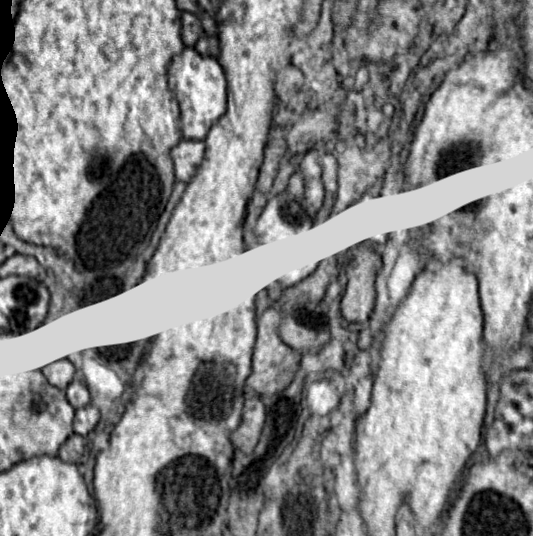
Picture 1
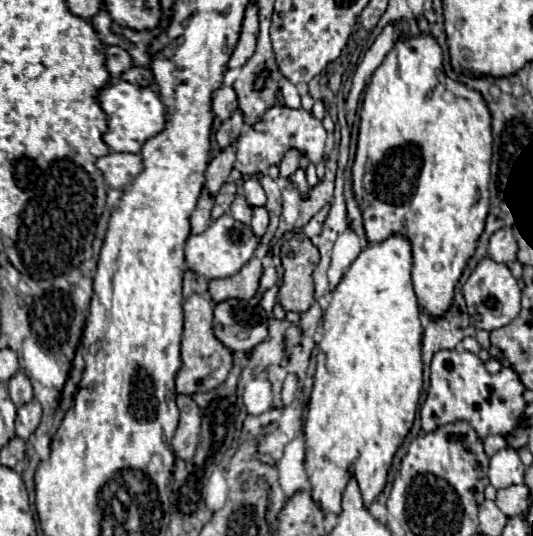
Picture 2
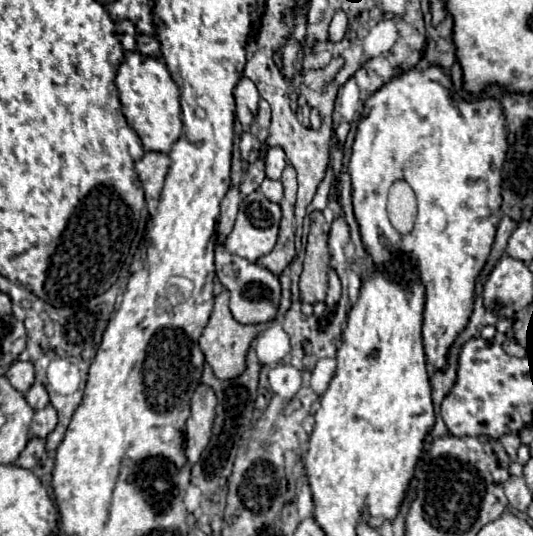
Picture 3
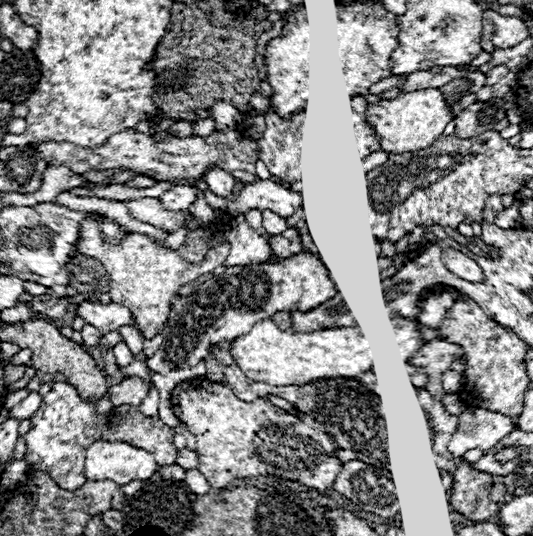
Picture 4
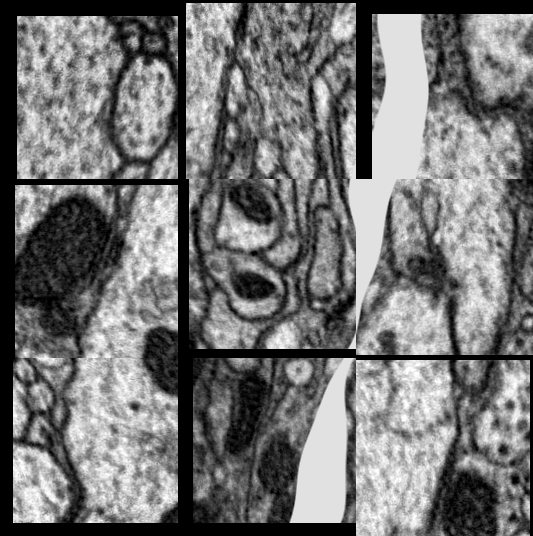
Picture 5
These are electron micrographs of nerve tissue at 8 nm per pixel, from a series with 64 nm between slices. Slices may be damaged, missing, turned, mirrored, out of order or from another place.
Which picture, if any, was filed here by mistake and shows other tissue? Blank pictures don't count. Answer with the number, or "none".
4

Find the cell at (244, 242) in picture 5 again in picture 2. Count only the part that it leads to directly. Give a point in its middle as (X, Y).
(229, 245)

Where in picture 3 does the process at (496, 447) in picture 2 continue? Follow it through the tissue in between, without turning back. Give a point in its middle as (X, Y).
(511, 444)

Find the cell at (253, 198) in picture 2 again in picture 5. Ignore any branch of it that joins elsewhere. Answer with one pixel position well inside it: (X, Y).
(270, 156)

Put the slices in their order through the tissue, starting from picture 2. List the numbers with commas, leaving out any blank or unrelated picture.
2, 1, 3, 5

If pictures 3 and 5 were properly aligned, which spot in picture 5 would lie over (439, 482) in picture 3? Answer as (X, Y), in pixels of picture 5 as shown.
(459, 497)

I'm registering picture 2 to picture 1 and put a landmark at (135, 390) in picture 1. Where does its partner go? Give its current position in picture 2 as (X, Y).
(75, 382)

